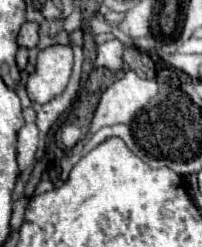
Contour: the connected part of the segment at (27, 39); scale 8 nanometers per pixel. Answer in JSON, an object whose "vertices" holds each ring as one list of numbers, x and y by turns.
{"vertices":[[27,22,19,30,17,44,25,46,25,48,35,48,37,46,37,38,39,38,39,26,35,22]]}

